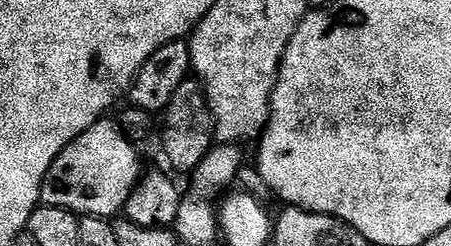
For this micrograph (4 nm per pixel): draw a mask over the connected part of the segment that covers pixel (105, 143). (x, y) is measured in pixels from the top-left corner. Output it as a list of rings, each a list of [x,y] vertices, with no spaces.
[[[98,120],[87,128],[51,164],[41,185],[41,202],[46,206],[67,208],[78,216],[116,219],[143,173],[138,147],[129,141],[116,121]]]

